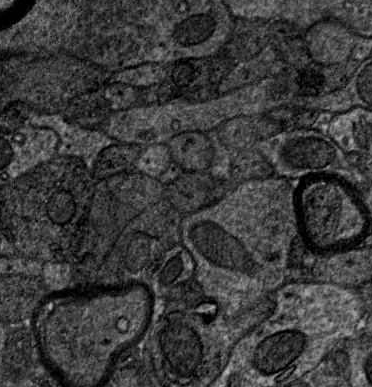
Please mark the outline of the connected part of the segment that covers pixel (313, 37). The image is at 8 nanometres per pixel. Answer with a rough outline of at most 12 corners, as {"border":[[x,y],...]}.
{"border":[[336,20],[303,33],[314,63],[351,57],[356,34]]}

